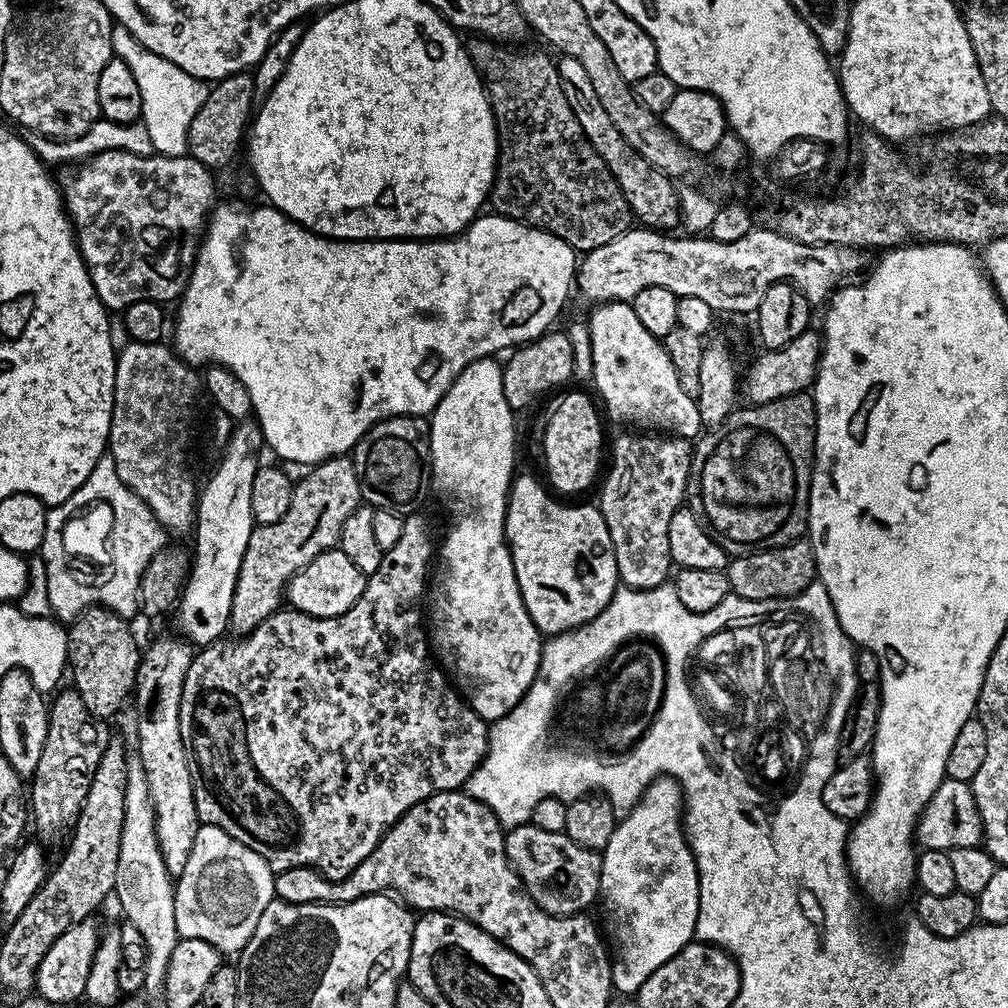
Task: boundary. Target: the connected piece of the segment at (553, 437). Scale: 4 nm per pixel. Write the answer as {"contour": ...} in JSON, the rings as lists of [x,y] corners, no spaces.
{"contour":[[[580,392],[562,397],[560,405],[553,410],[552,417],[544,428],[544,464],[548,467],[549,480],[547,483],[553,489],[556,487],[557,493],[584,492],[592,483],[595,485],[596,471],[600,468],[600,443],[603,440],[600,416],[596,413],[591,398]]]}

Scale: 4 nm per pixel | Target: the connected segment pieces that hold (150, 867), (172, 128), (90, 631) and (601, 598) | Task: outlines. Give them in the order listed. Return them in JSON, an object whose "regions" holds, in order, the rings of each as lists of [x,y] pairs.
{"regions":[[[[139,759],[128,761],[128,777],[124,787],[124,817],[120,841],[118,842],[118,874],[114,900],[124,911],[123,919],[142,934],[146,946],[143,991],[163,993],[166,970],[170,966],[170,954],[182,938],[178,934],[178,922],[174,922],[174,877],[162,862],[160,847],[156,838],[156,815],[152,810],[152,800],[148,797],[148,779]]],[[[116,26],[112,29],[112,51],[130,71],[138,82],[138,90],[142,94],[142,110],[140,115],[146,130],[150,132],[154,153],[161,156],[182,156],[188,150],[188,131],[190,122],[194,122],[194,114],[206,102],[209,85],[203,80],[186,74],[174,62],[166,62],[158,54],[146,50],[125,28]]],[[[93,606],[85,608],[67,629],[71,687],[82,698],[86,710],[105,722],[111,721],[111,716],[123,706],[127,696],[129,699],[133,695],[136,687],[142,648],[136,645],[136,636],[128,624],[131,623],[117,612]]],[[[517,475],[513,479],[508,490],[504,539],[508,541],[508,548],[512,551],[514,574],[518,578],[522,602],[537,632],[550,637],[572,628],[580,628],[602,614],[620,584],[620,575],[614,558],[614,542],[610,542],[610,530],[606,530],[606,522],[599,507],[595,503],[559,504],[555,500],[557,497],[548,496],[549,489],[541,484],[532,476]]]]}

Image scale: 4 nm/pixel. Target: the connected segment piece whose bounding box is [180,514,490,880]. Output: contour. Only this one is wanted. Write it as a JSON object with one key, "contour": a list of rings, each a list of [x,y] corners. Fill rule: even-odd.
{"contour":[[[408,514],[404,516],[404,525],[402,526],[402,534],[398,538],[398,542],[394,546],[390,546],[390,550],[384,553],[382,558],[382,566],[378,566],[378,570],[374,570],[372,576],[367,577],[364,581],[364,589],[358,598],[358,602],[354,602],[354,606],[350,606],[350,610],[346,610],[346,614],[341,616],[331,616],[330,618],[318,618],[311,616],[305,612],[295,610],[281,610],[276,612],[270,618],[266,618],[266,622],[262,622],[252,632],[241,635],[240,640],[235,644],[229,638],[220,638],[215,644],[205,644],[193,655],[190,662],[190,670],[186,674],[186,682],[182,686],[182,706],[180,707],[180,729],[182,730],[182,742],[184,749],[188,755],[188,765],[190,766],[190,778],[192,779],[192,789],[194,790],[194,802],[196,803],[196,819],[200,824],[213,824],[222,830],[226,830],[226,834],[230,834],[230,838],[234,838],[238,842],[242,842],[242,846],[250,846],[250,850],[254,850],[263,858],[272,868],[273,873],[282,870],[290,870],[291,868],[315,868],[328,880],[345,880],[352,871],[358,866],[358,862],[362,862],[362,858],[366,858],[366,854],[370,854],[370,850],[374,850],[374,846],[378,846],[378,842],[384,836],[385,832],[400,819],[405,816],[410,809],[418,802],[422,802],[426,798],[430,798],[435,792],[455,792],[463,789],[468,783],[468,779],[472,777],[472,772],[488,755],[488,745],[490,737],[488,737],[489,725],[480,717],[473,708],[470,707],[467,700],[455,687],[448,685],[449,677],[443,668],[434,659],[434,653],[430,647],[429,637],[419,628],[420,624],[420,603],[424,600],[424,583],[428,580],[428,567],[431,566],[432,560],[434,564],[434,540],[432,544],[432,528],[428,525],[428,520],[421,514]]]}

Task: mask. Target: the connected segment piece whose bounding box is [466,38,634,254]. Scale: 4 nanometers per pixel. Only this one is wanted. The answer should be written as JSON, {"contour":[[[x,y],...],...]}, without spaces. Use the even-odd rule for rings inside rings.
{"contour":[[[487,38],[469,39],[466,47],[468,57],[484,82],[492,102],[492,116],[496,119],[498,155],[490,193],[491,211],[498,216],[519,220],[531,228],[546,230],[562,238],[562,242],[569,244],[578,254],[598,250],[598,246],[614,242],[614,238],[633,227],[632,207],[626,202],[616,176],[610,174],[606,162],[602,162],[586,134],[582,134],[582,126],[578,126],[578,118],[574,118],[566,94],[562,94],[556,60],[544,52],[511,52],[508,49],[511,47],[498,46],[497,41]]]}

